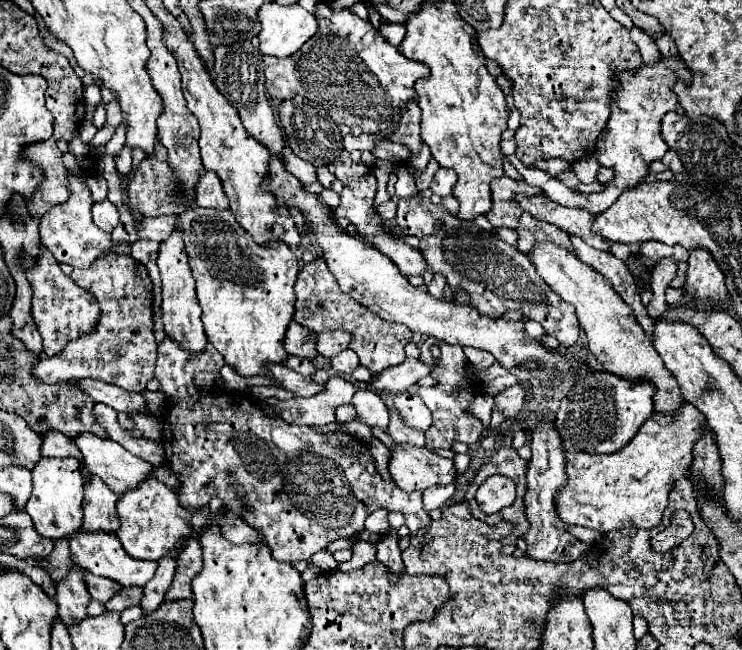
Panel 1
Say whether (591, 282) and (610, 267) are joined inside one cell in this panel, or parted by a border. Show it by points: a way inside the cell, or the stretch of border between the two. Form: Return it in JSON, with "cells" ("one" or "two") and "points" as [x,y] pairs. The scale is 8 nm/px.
{"cells":"two","points":[[578,258],[585,265],[592,266],[594,270],[597,270],[597,273],[603,274],[604,278],[607,278],[612,283],[613,289],[620,295]]}

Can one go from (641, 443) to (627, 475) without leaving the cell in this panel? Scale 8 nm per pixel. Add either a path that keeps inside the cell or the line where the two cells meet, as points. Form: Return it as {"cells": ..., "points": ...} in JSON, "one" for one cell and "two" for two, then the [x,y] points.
{"cells":"one","points":[[644,459],[626,474]]}

